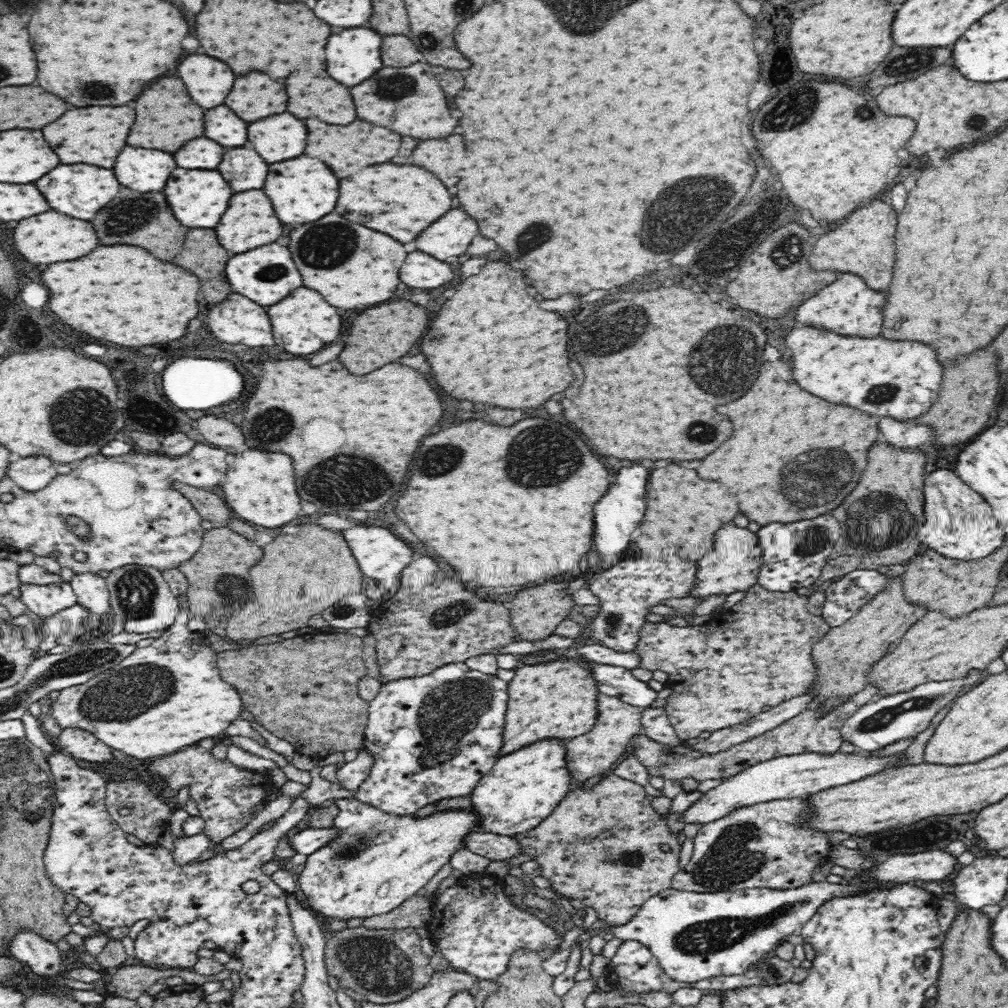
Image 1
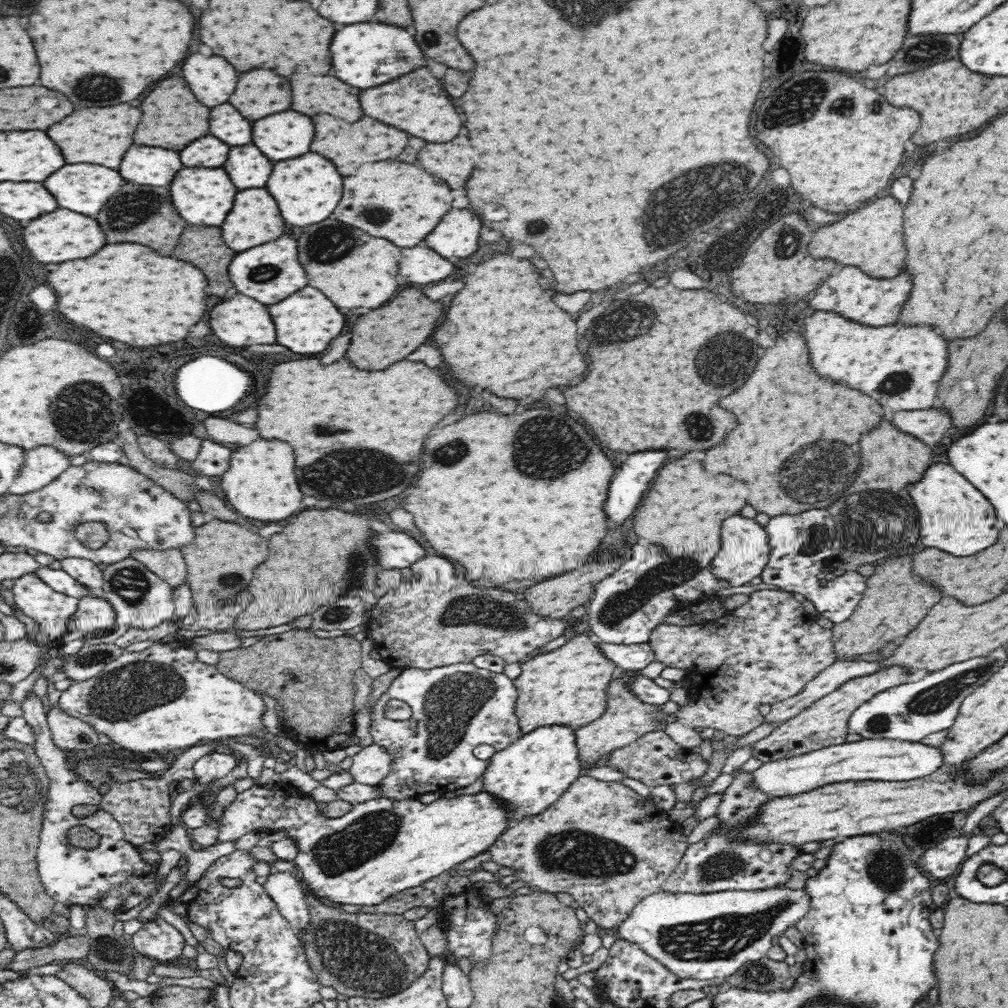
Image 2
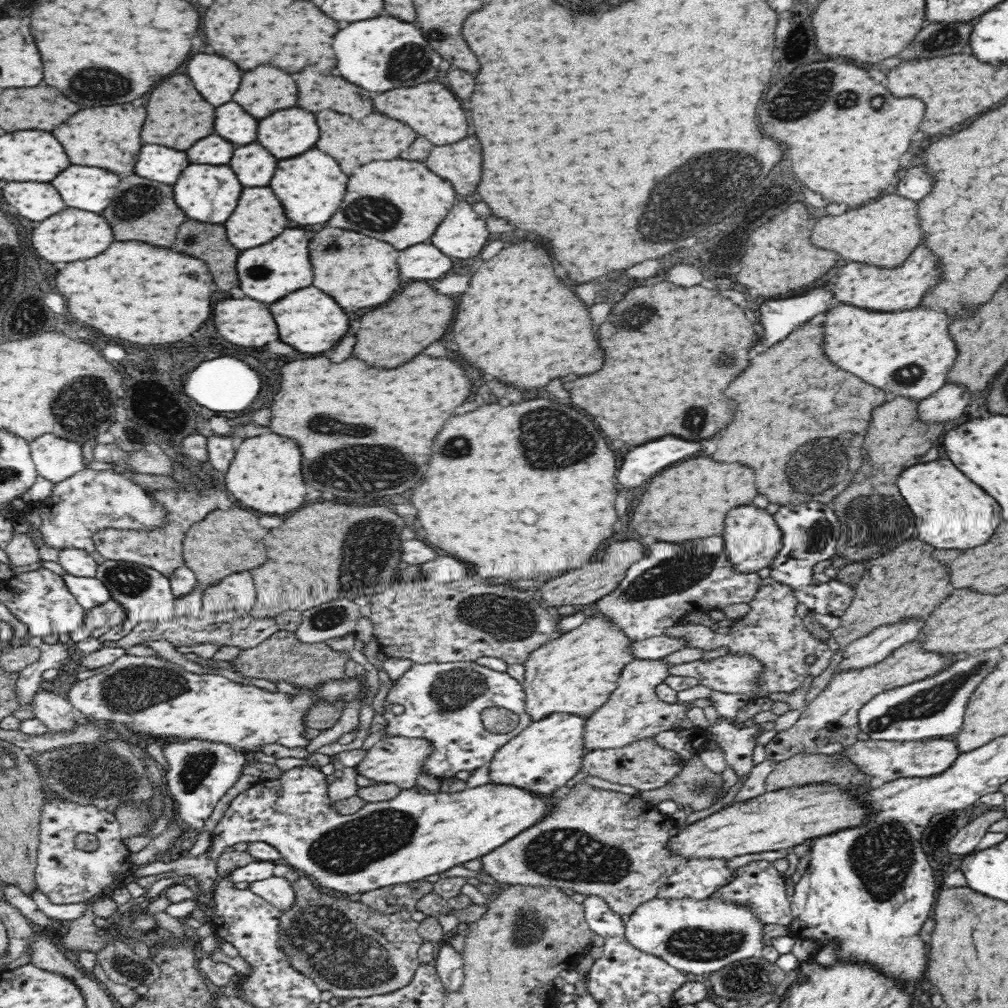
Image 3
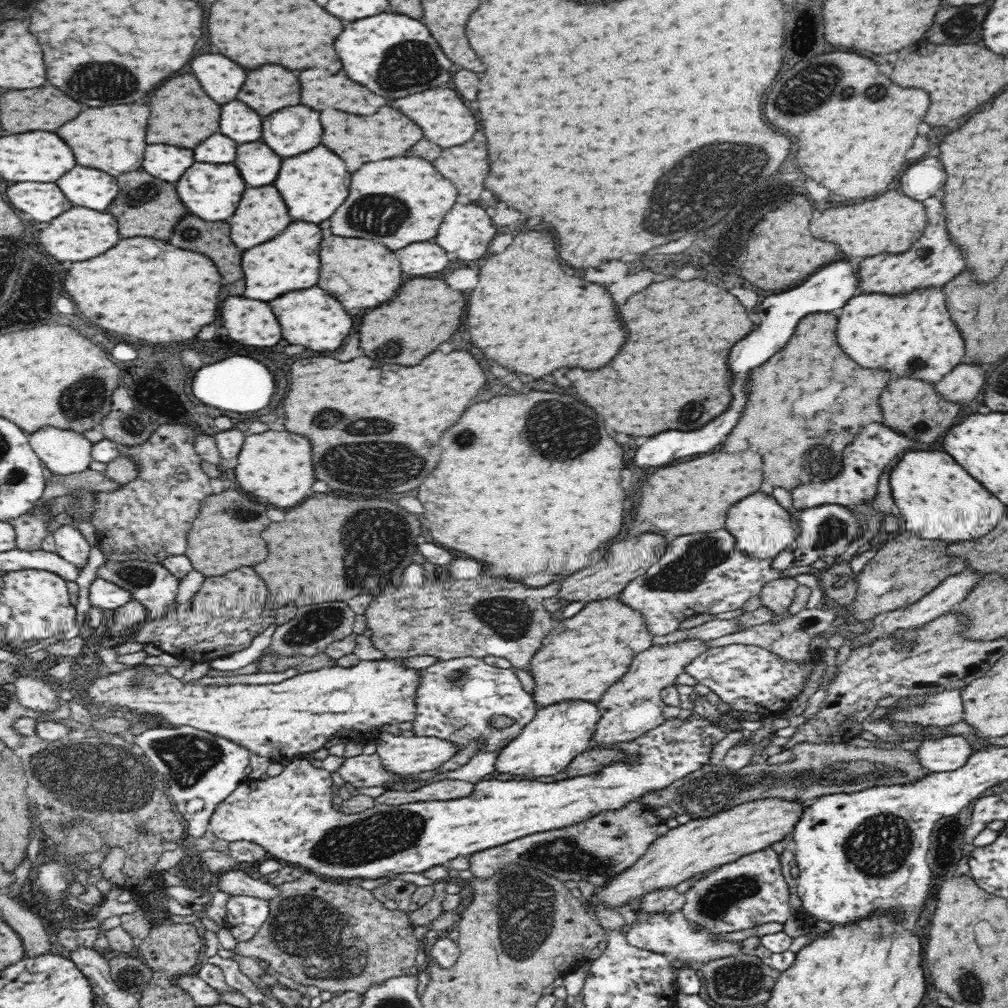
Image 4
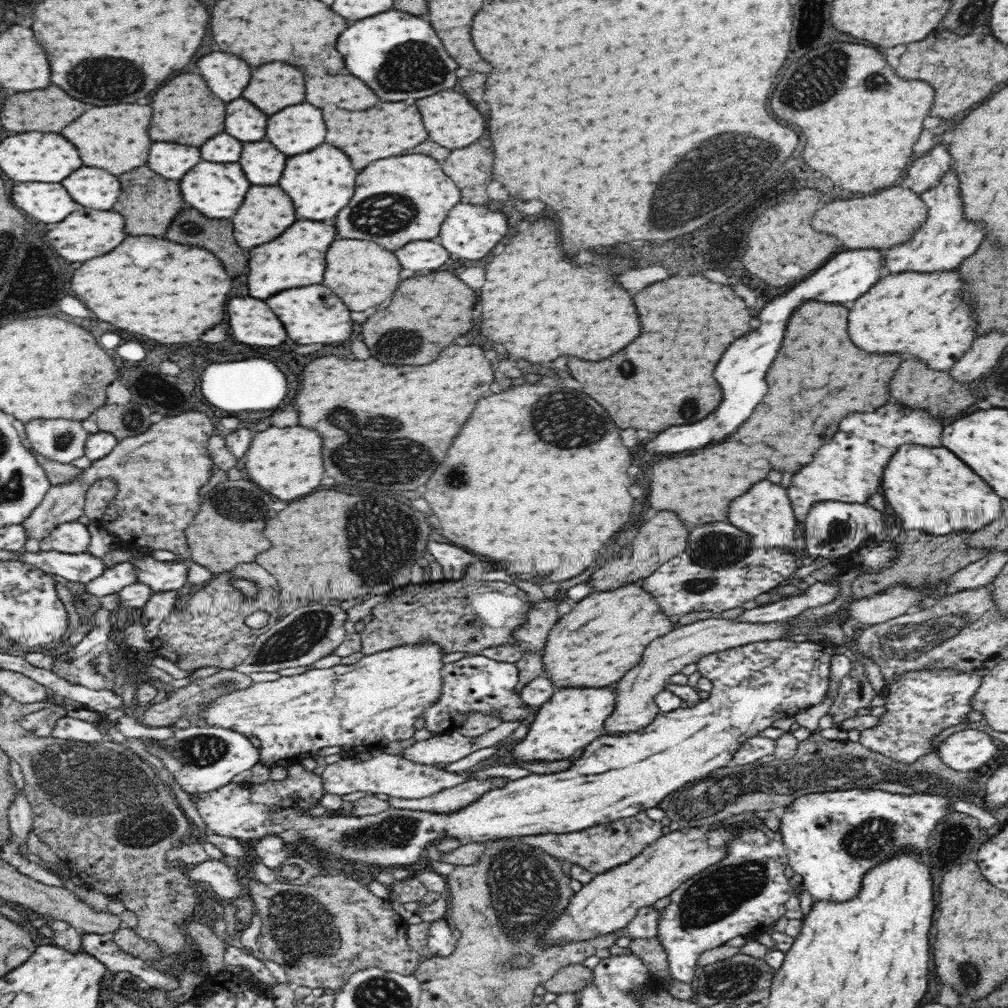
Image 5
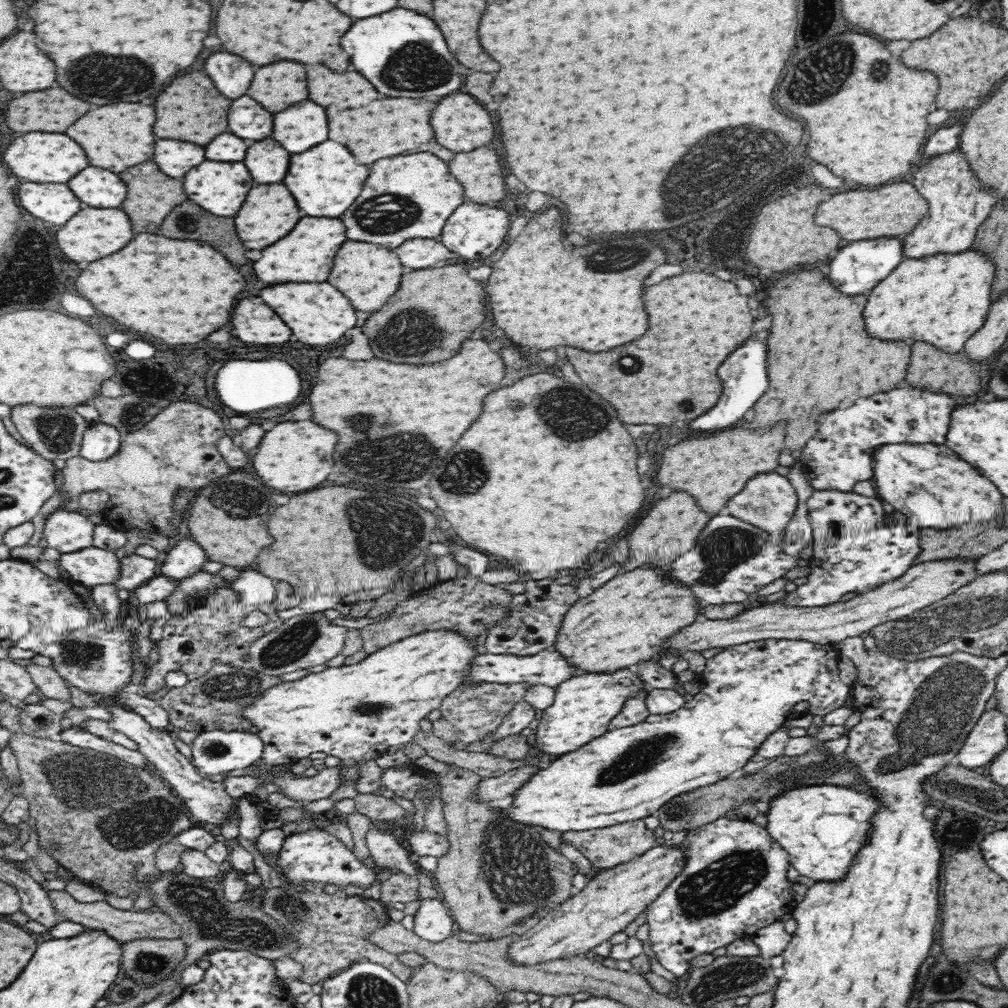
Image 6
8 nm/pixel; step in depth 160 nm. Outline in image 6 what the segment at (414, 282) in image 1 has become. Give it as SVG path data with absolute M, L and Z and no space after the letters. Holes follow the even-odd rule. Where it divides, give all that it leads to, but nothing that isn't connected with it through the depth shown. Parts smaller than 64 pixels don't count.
M406 240L394 252L400 256L404 266L414 270L446 266L450 260L460 262L454 252L450 252L442 242L436 240Z

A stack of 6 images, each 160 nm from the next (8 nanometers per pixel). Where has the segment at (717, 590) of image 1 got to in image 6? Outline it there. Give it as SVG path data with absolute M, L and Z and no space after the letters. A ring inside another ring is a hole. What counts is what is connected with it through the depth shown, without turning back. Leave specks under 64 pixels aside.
M764 472L760 476L754 476L752 480L748 480L744 490L738 496L734 496L732 500L728 500L726 508L732 512L732 516L765 530L770 534L769 540L772 542L780 543L786 524L792 520L796 512L798 501L796 489L786 476L780 476L776 472Z

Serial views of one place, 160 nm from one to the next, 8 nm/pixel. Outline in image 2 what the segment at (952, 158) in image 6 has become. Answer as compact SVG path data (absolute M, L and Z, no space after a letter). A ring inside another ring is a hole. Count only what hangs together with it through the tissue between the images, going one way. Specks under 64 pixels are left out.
M837 266L836 272L827 278L814 292L808 308L818 312L833 312L849 322L868 327L884 327L896 324L896 316L908 296L908 280L898 276L896 280L876 280L852 266Z

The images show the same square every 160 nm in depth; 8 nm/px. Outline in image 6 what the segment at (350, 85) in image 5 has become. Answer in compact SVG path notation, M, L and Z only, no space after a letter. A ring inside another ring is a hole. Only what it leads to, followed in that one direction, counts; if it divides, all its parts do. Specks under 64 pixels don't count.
M308 66L310 100L320 106L336 104L338 108L358 108L378 100L376 88L356 72L336 74L326 66Z

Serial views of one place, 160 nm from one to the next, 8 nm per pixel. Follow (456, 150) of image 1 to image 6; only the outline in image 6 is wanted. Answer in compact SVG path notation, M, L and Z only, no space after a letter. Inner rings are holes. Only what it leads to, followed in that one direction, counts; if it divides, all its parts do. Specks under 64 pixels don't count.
M492 148L456 154L450 162L450 172L464 186L468 202L493 205L492 202L506 198L504 172L498 154Z

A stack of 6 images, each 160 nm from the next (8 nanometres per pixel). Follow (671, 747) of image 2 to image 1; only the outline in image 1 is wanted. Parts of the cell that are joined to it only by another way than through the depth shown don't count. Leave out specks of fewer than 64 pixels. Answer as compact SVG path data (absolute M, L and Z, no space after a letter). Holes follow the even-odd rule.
M866 685L864 690L858 692L848 703L841 704L839 708L831 711L824 717L818 717L816 711L804 711L799 716L780 724L780 727L774 728L753 740L748 740L743 744L734 746L729 750L718 752L717 754L702 754L702 756L672 756L670 752L662 752L658 743L644 737L642 734L636 736L634 743L634 755L642 765L646 766L649 776L662 776L664 780L672 779L681 781L684 778L693 778L696 781L702 780L720 780L720 778L730 778L745 768L750 768L756 764L781 758L782 756L797 756L805 753L812 755L834 755L840 752L843 742L841 729L850 716L858 712L860 708L867 706L876 698L878 689L872 685Z

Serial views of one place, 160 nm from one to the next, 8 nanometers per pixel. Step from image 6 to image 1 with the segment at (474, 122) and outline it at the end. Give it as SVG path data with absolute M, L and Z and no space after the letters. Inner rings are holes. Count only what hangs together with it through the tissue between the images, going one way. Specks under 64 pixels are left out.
M424 60L402 68L380 68L370 78L350 88L350 94L360 120L390 128L400 136L412 136L418 140L444 138L452 134L456 126L456 120L450 116L446 106L444 92L438 86L436 74Z

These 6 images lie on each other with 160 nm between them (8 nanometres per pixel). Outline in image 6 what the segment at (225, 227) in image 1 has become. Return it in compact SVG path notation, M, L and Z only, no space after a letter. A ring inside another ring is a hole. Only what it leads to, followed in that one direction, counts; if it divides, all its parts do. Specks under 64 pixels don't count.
M266 184L266 186L254 186L248 194L244 206L236 214L236 230L240 234L240 240L250 250L264 250L276 240L284 238L300 220L300 208L296 206L294 196L288 192L284 184Z

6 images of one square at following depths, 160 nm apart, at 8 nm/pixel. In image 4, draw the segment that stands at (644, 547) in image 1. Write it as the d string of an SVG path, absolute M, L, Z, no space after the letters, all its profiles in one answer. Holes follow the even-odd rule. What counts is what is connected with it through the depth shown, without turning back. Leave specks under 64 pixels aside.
M712 452L690 462L660 468L660 472L654 472L642 486L640 502L636 508L636 522L634 527L628 530L628 537L638 536L642 532L674 534L670 537L677 537L692 534L692 532L710 532L716 528L725 528L724 522L726 522L728 508L736 504L740 498L760 490L762 480L764 480L764 474L760 472L760 456L756 456L756 452L736 452L736 454Z

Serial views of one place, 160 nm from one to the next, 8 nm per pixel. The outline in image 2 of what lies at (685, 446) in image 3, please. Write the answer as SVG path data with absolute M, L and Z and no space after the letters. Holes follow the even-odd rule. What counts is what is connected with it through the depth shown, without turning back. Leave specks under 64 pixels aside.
M640 452L620 466L620 474L612 480L602 506L610 526L622 528L634 516L662 462L664 452Z

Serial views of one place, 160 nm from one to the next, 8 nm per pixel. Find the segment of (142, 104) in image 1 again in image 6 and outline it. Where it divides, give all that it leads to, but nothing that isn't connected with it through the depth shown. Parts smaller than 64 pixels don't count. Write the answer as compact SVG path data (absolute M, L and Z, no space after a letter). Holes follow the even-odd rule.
M190 72L182 78L176 78L164 92L156 98L156 124L154 134L158 138L172 138L172 140L184 140L194 142L200 146L206 146L214 136L228 130L228 108L232 100L220 96L216 92L216 86L212 80L202 72Z

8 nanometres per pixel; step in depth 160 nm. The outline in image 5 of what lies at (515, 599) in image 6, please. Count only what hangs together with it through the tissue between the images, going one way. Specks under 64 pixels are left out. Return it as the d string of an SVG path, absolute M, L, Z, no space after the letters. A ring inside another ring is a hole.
M554 596L530 602L526 622L510 632L510 642L484 648L480 654L492 660L514 663L526 653L542 654L549 632L559 619L557 608L561 602L561 598Z

